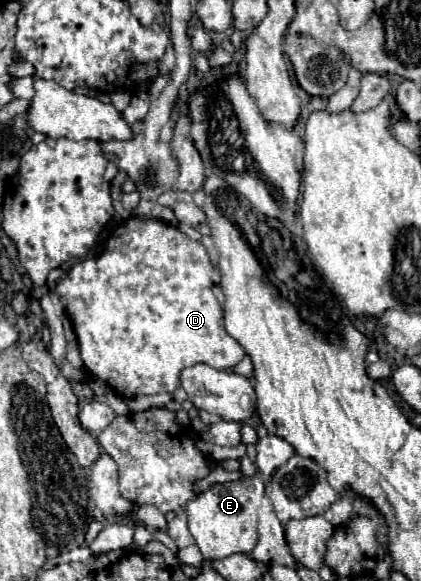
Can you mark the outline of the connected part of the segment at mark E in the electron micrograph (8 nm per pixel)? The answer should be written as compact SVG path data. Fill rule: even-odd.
M254 476L238 482L212 484L208 490L196 494L196 498L184 506L188 530L206 562L222 560L234 552L248 554L256 546L256 508L262 500L262 494L264 484L258 476Z

